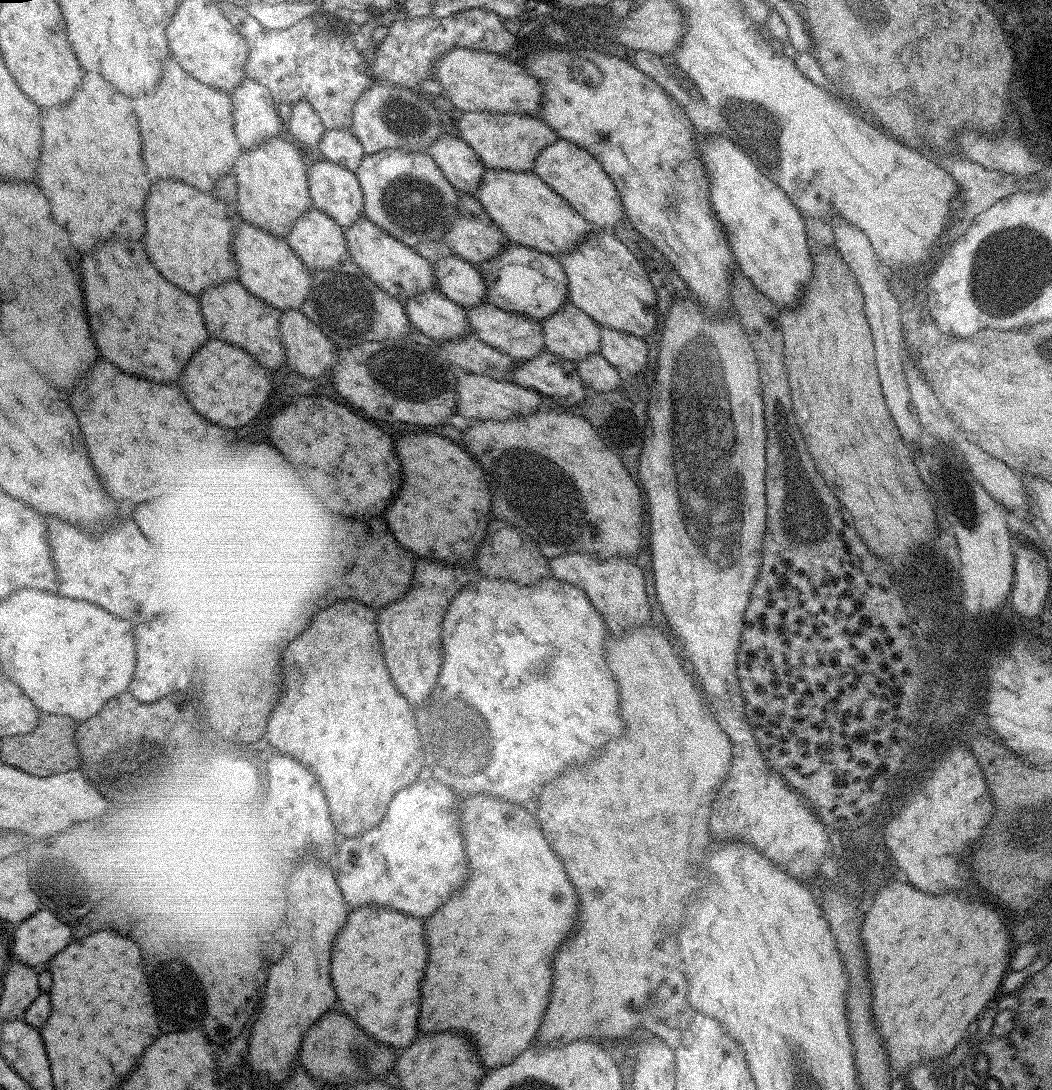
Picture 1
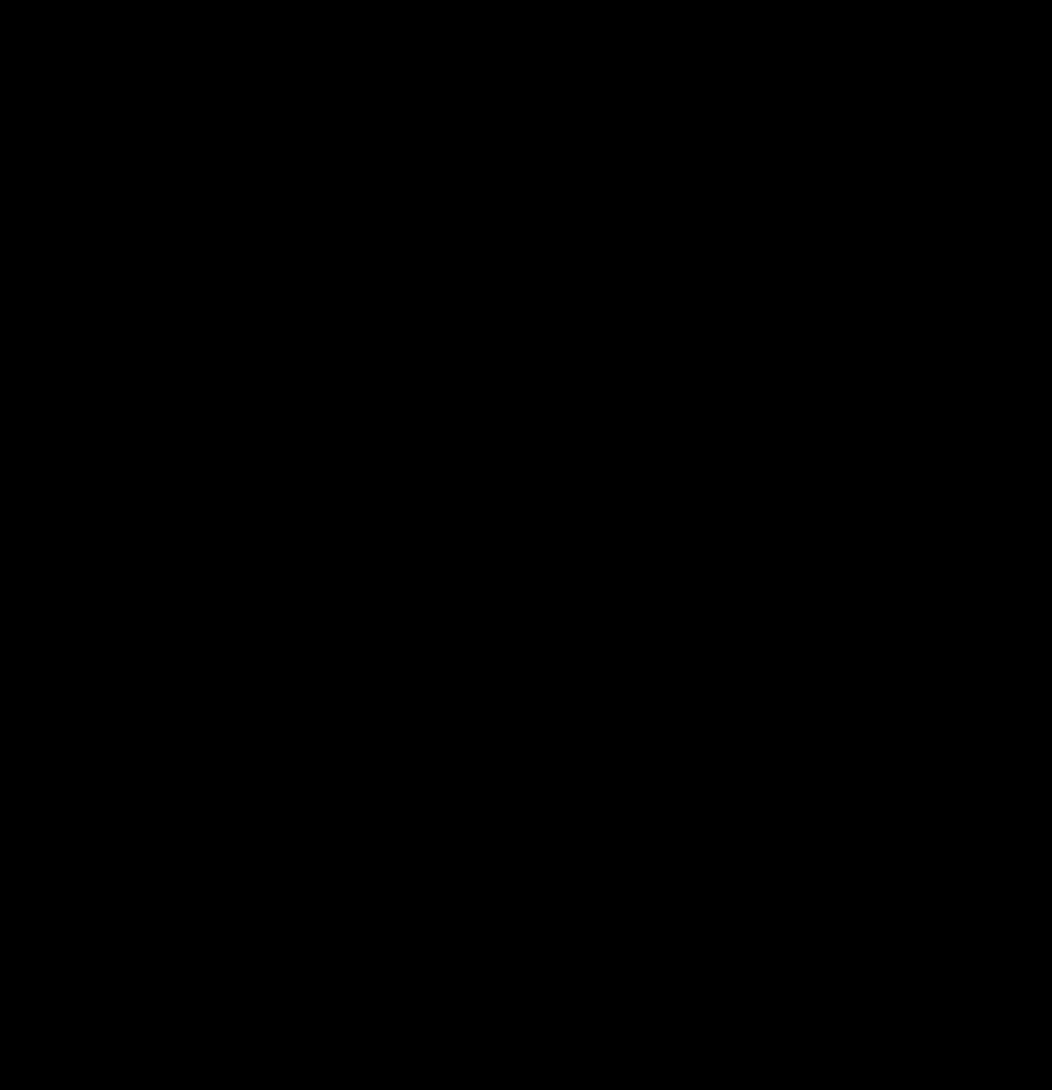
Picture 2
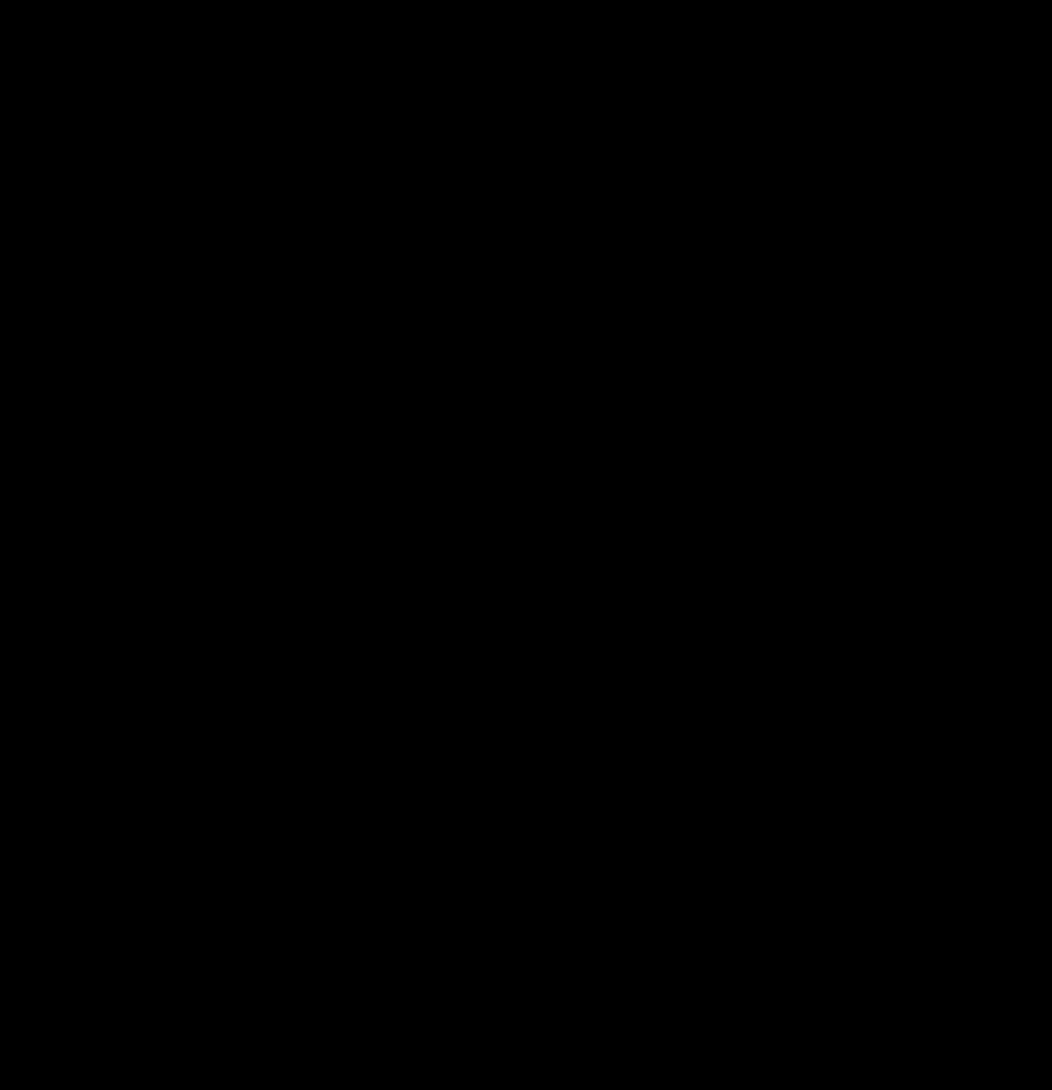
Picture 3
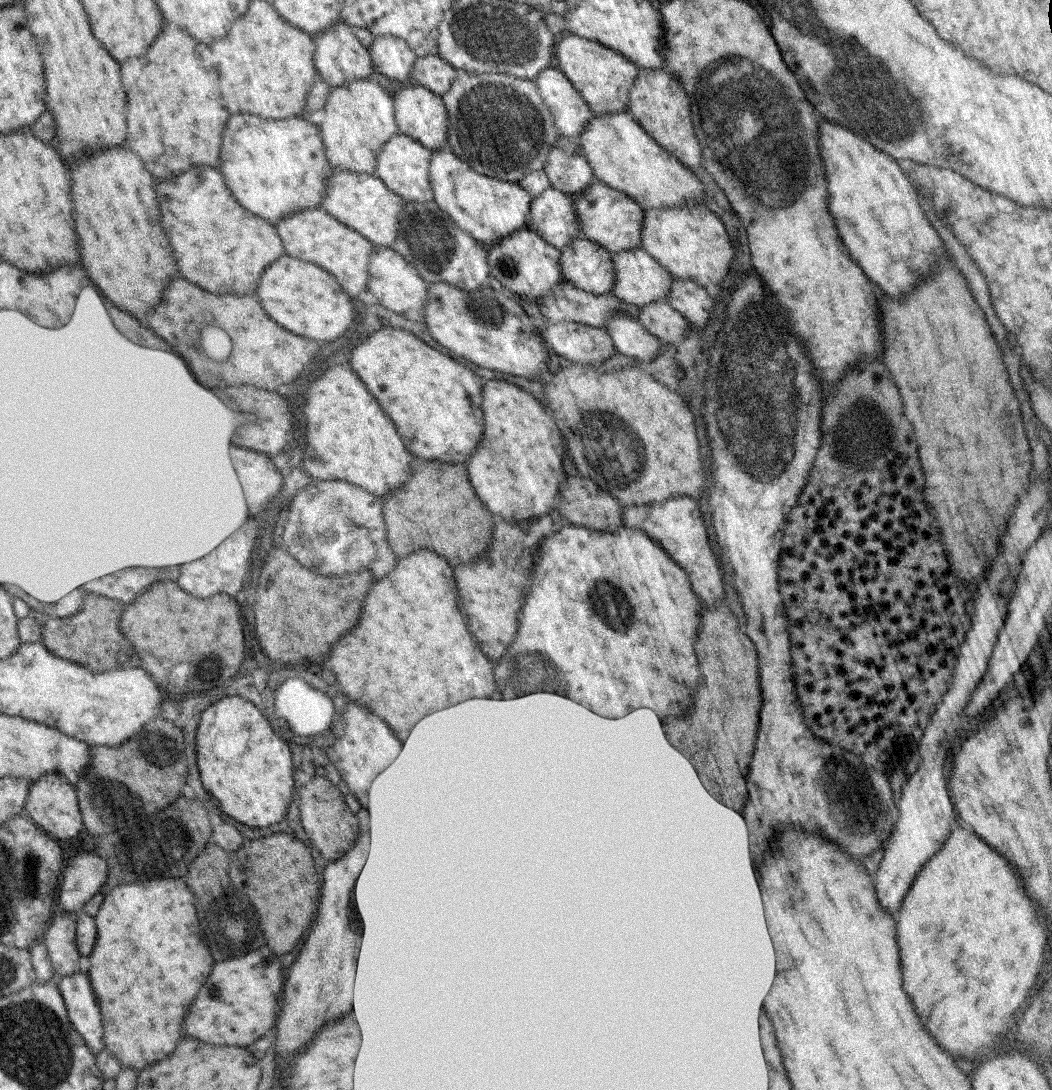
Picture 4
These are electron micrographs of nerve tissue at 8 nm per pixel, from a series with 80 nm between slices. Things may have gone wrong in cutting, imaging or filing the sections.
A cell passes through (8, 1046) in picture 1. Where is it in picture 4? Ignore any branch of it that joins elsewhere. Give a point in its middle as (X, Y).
(84, 1008)

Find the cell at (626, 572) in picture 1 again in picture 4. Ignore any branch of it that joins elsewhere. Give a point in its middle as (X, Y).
(677, 526)

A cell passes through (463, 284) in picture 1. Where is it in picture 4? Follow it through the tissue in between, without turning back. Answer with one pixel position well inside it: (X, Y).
(553, 217)

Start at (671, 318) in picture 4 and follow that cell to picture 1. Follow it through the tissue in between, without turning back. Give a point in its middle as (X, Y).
(598, 374)

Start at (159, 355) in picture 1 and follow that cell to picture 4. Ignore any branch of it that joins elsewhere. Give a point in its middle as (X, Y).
(217, 243)

